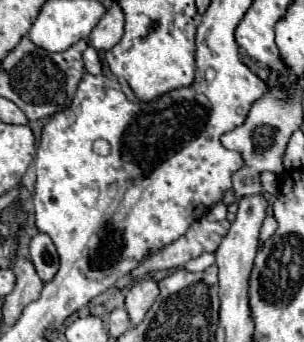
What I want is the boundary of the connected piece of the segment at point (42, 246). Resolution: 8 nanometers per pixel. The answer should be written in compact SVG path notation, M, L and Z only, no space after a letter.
M35 234L29 244L31 250L31 262L35 264L35 270L43 282L51 280L59 268L59 256L53 246L53 240L47 234Z

